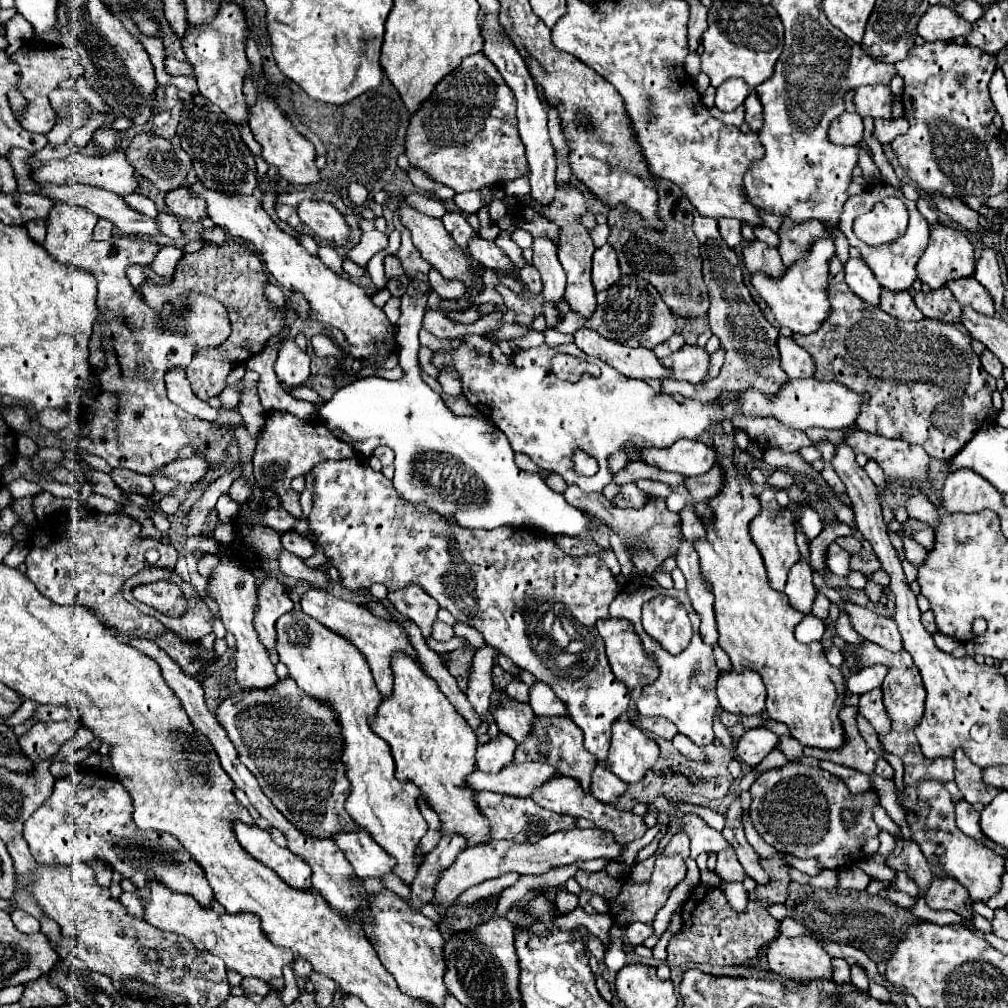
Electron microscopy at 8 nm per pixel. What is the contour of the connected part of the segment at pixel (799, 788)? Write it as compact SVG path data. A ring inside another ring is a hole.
M784 764L766 770L750 788L750 818L758 834L776 850L798 858L814 858L822 870L852 866L868 854L878 852L880 828L872 820L872 806L878 802L876 792L850 794L846 784L822 770L806 764ZM844 810L852 810L856 822L848 826L842 820Z

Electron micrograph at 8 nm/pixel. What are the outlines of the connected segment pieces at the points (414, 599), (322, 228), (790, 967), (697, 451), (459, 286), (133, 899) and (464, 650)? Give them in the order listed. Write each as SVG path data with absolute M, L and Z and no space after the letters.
M408 584L402 590L390 592L388 600L400 614L418 624L422 636L432 634L432 622L436 620L436 612L440 606L438 602L434 602L434 598L430 598L430 594L426 594L416 584Z
M304 200L298 206L302 222L318 236L326 236L334 246L346 246L350 240L350 226L346 224L342 212L322 200Z
M776 936L768 944L766 954L770 970L780 972L786 978L802 982L808 978L832 976L830 956L812 936L796 936L796 938Z
M678 440L670 448L642 450L642 458L650 466L678 474L686 470L710 470L716 464L716 452L698 440Z
M430 270L428 272L428 278L430 278L430 284L434 286L434 290L442 296L442 298L448 298L448 300L458 300L466 294L466 286L460 282L460 280L446 280L442 274L438 274L438 270Z
M123 892L120 896L121 903L132 916L143 918L143 905L140 896L136 892Z
M466 642L458 650L452 650L446 654L446 668L454 678L468 678L472 670L472 658L476 654L476 648Z

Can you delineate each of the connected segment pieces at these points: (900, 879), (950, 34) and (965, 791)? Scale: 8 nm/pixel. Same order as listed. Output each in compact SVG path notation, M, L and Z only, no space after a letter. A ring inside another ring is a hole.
M898 872L898 874L896 874L896 878L890 882L890 888L905 892L914 898L918 897L917 885L913 880L908 878L908 874L904 874L904 872Z
M940 4L930 6L918 22L918 36L922 36L926 42L954 40L958 36L966 36L968 32L970 24L960 18L952 8Z
M956 750L954 760L956 760L956 784L964 800L970 804L984 804L984 806L990 804L1000 790L984 784L982 768L970 762L970 758L962 750Z

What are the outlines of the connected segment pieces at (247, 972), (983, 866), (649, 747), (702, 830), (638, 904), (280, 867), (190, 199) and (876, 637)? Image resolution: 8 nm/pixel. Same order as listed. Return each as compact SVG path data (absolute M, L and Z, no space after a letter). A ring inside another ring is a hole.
M150 880L150 890L152 894L150 894L148 906L144 908L146 922L150 922L152 926L158 926L160 930L186 936L194 946L198 946L198 950L204 950L204 936L214 934L216 946L210 948L210 954L222 958L228 970L234 970L244 978L252 976L270 984L270 980L282 978L282 968L286 964L296 962L290 950L278 950L266 938L266 934L262 934L258 926L258 918L254 918L254 914L226 914L226 910L222 910L222 906L218 906L216 902L214 906L204 908L192 896L172 892L164 884L154 880Z
M924 780L918 786L906 786L902 808L906 812L908 826L912 830L914 842L920 844L922 852L926 854L932 874L954 876L962 886L966 886L972 900L988 900L992 894L1000 888L1000 876L1004 874L1004 858L996 854L994 850L978 844L976 840L962 834L954 824L954 804L950 794L946 792L942 782ZM934 864L942 864L942 868L936 868Z
M620 718L612 726L612 746L608 752L610 770L626 784L638 784L656 764L658 744L640 732L632 722Z
M665 796L656 798L653 805L656 806L656 809L666 812L668 818L670 818L670 828L664 834L664 838L660 840L655 854L661 854L668 842L680 832L688 834L688 838L690 838L690 858L694 858L694 860L702 852L720 852L720 850L732 848L730 842L722 836L722 832L708 826L698 814L678 810L674 804L670 804Z
M672 856L672 858L656 858L656 864L654 864L654 874L650 878L648 884L632 884L628 880L628 876L624 878L612 878L608 876L604 870L600 872L594 872L594 874L586 874L586 872L578 872L576 874L576 880L578 884L584 888L584 890L590 890L602 898L606 898L610 902L610 914L616 916L614 918L614 924L616 926L630 926L632 922L646 922L650 924L654 920L654 914L666 904L668 900L668 894L672 892L672 888L684 880L686 876L686 866L684 866L684 860L680 856Z
M240 821L233 825L233 829L240 845L262 864L270 866L284 882L294 888L310 888L310 874L312 868L304 858L298 858L288 848L280 848L274 844L268 830L257 825L248 826Z
M180 186L176 190L166 192L166 208L178 218L178 220L190 220L190 222L198 222L206 216L206 202L202 202L202 198L188 194L186 186Z
M846 602L846 612L852 618L852 626L856 632L870 642L876 642L884 646L890 652L902 652L902 636L898 632L898 626L892 618L884 618L870 608L860 608L852 602Z

